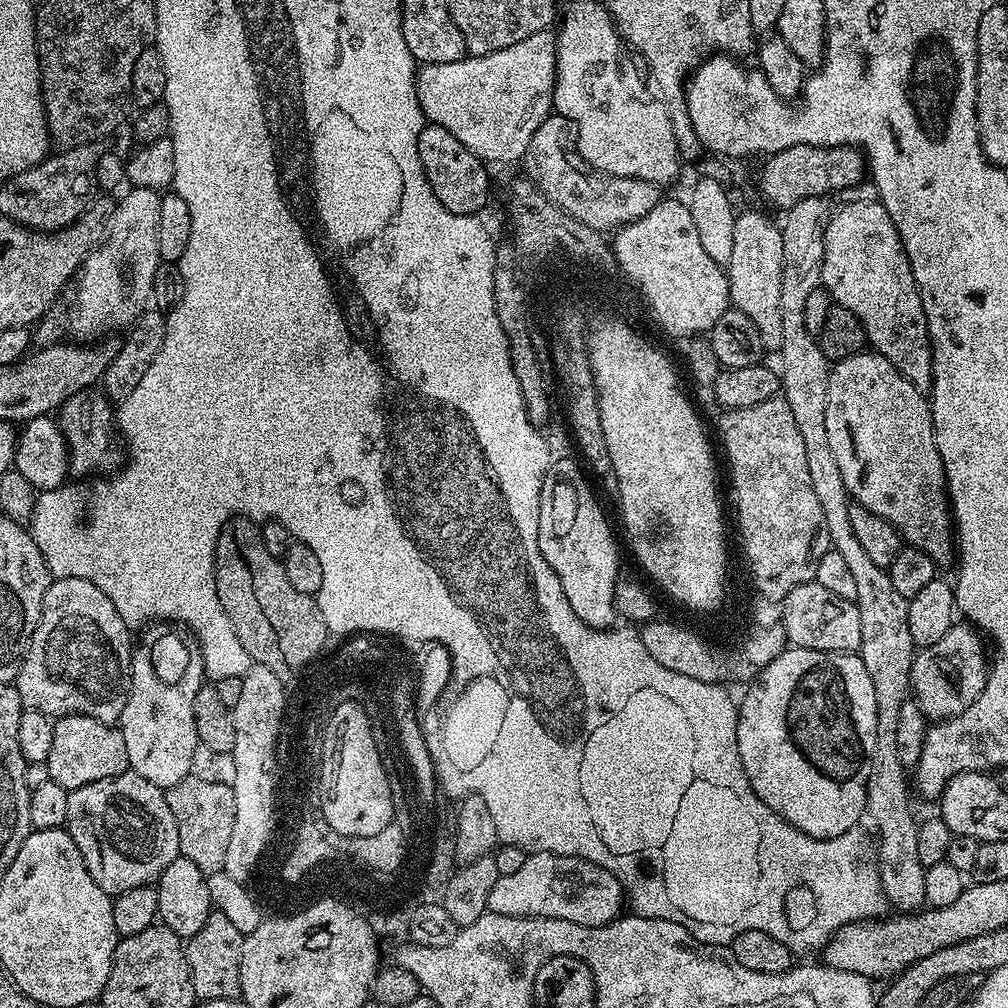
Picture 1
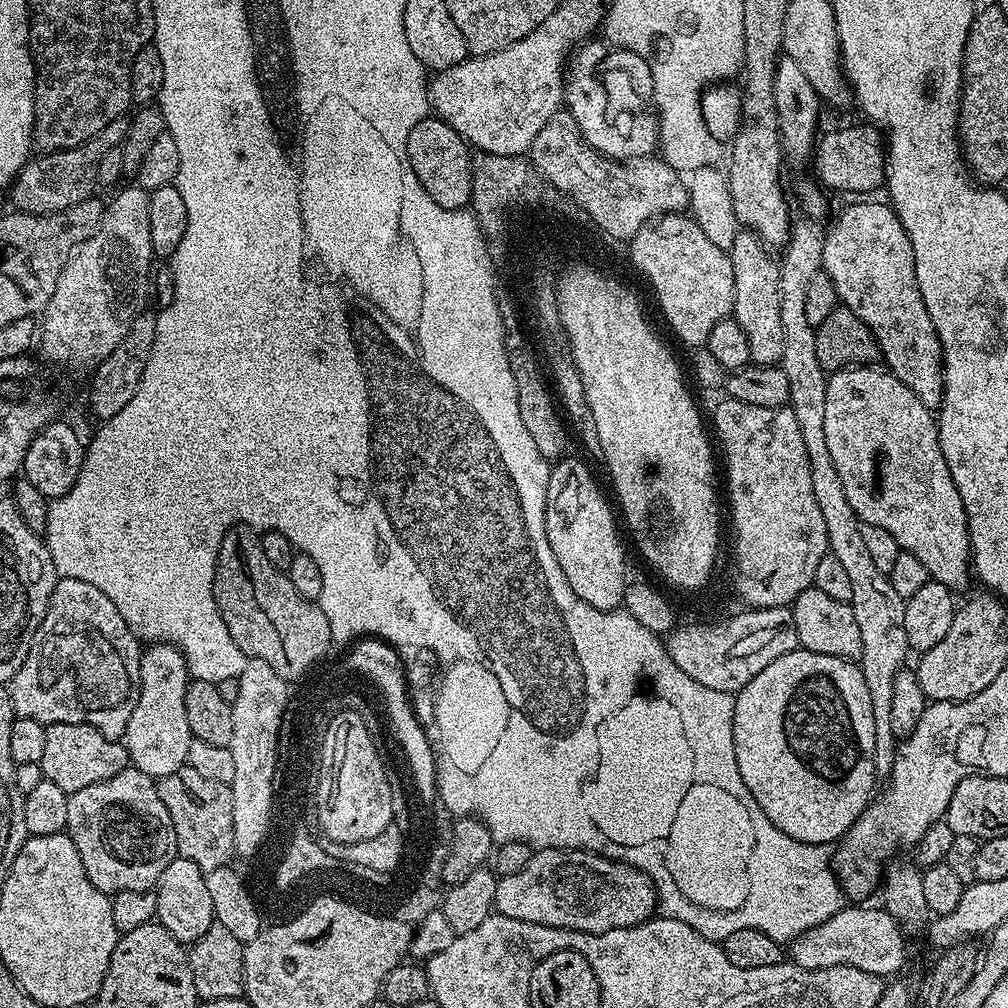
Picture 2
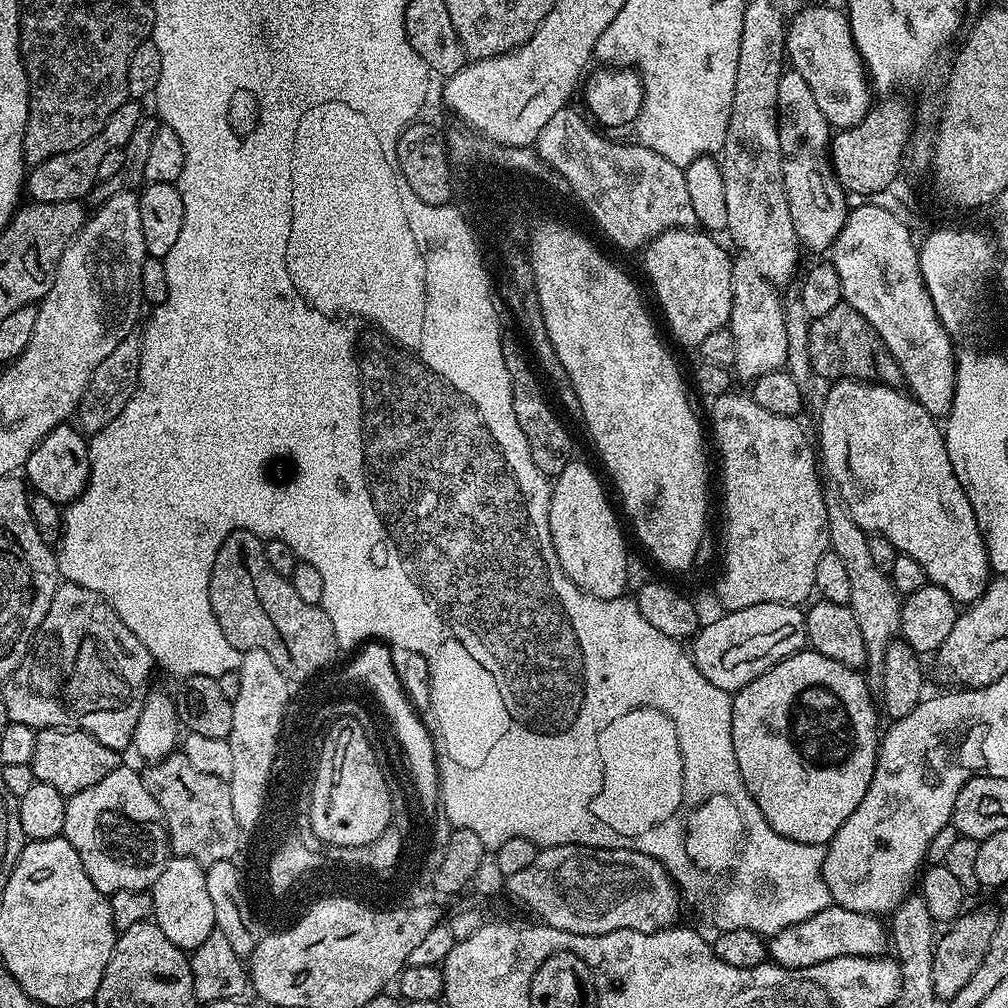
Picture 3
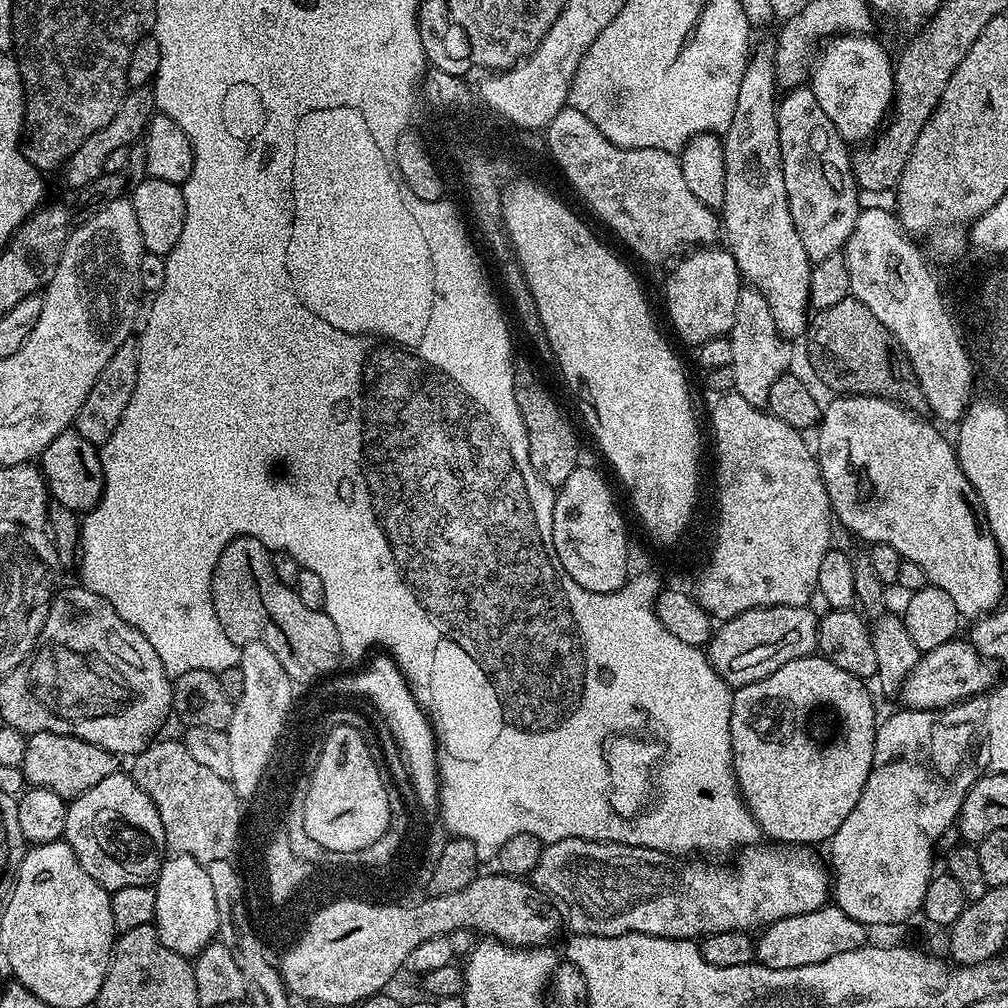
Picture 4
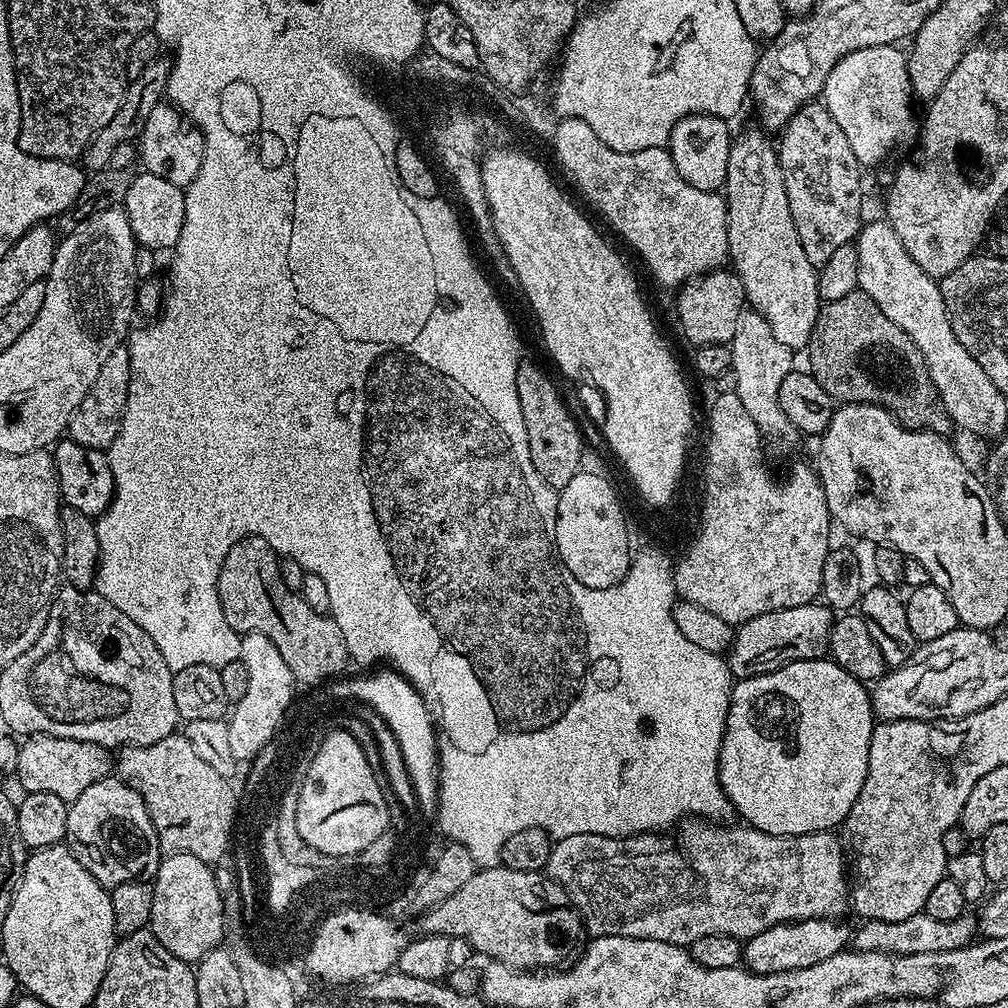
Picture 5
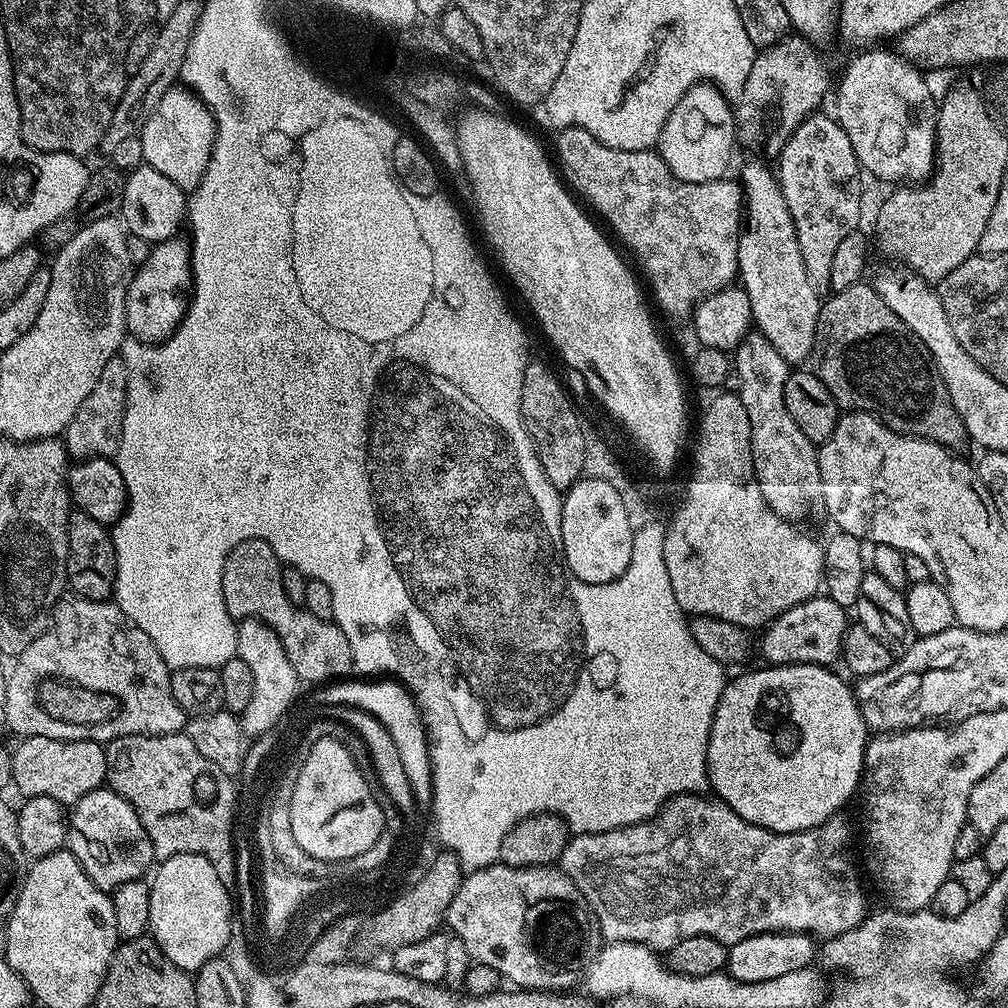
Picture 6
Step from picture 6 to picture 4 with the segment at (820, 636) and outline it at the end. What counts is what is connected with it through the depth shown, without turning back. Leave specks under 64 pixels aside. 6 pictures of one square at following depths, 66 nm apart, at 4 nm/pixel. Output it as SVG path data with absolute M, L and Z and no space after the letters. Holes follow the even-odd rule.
M774 605L772 608L748 609L723 621L706 645L708 661L728 687L735 690L774 674L774 670L786 666L786 662L813 655L817 651L820 621L817 613L810 609L808 606Z

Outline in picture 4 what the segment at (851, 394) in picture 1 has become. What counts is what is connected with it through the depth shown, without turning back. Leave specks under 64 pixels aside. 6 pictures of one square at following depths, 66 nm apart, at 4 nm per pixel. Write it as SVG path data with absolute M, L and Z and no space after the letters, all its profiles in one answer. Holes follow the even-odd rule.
M837 395L823 409L818 425L820 437L814 440L821 478L832 504L833 517L839 523L841 520L858 539L868 540L869 545L894 546L901 560L922 566L929 585L946 590L961 617L987 616L1006 594L1000 547L994 542L994 534L990 534L984 513L980 511L980 499L974 486L970 486L966 474L962 474L953 441L949 437L947 440L935 428L937 425L932 424L893 400Z

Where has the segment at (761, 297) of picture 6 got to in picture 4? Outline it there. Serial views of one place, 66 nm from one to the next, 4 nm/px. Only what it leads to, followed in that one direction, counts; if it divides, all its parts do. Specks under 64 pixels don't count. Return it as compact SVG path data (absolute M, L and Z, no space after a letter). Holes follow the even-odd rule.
M771 39L764 40L751 49L742 84L738 86L734 118L730 118L730 126L722 133L726 162L722 236L728 239L727 251L732 253L741 277L766 298L766 306L770 306L770 314L774 314L774 326L778 326L780 335L793 338L803 337L808 330L813 261L802 247L798 230L794 230L794 218L790 218L776 125L776 88L776 45Z

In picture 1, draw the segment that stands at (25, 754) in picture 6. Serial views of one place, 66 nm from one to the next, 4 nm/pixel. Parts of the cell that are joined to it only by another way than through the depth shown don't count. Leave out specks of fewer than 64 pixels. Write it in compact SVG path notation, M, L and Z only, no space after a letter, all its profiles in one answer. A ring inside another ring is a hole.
M70 714L55 717L52 729L54 738L51 739L50 758L47 763L48 779L58 782L58 786L73 792L82 786L90 786L90 782L102 782L129 771L126 738L122 738L119 727L103 724L98 722L98 718L90 718L86 714Z

